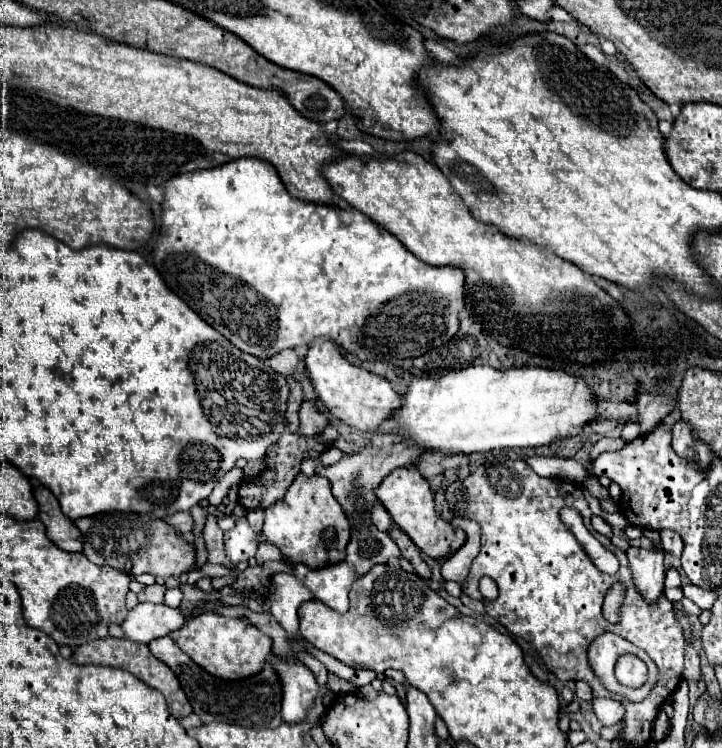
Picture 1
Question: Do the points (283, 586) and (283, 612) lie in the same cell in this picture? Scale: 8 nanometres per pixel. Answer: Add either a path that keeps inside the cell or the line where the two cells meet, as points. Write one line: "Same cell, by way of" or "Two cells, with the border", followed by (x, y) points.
Same cell, by way of (286, 599)

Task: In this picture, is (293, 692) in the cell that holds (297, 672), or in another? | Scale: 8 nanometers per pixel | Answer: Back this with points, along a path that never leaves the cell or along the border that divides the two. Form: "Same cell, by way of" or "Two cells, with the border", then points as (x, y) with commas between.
Same cell, by way of (293, 681)

